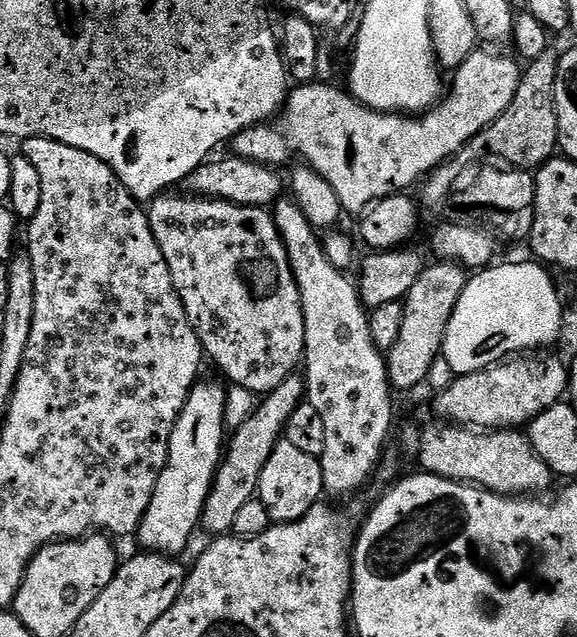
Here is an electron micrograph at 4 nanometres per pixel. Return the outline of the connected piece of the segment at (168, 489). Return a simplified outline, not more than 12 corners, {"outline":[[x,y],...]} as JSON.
{"outline":[[197,382],[140,523],[180,557],[226,451],[226,391]]}

